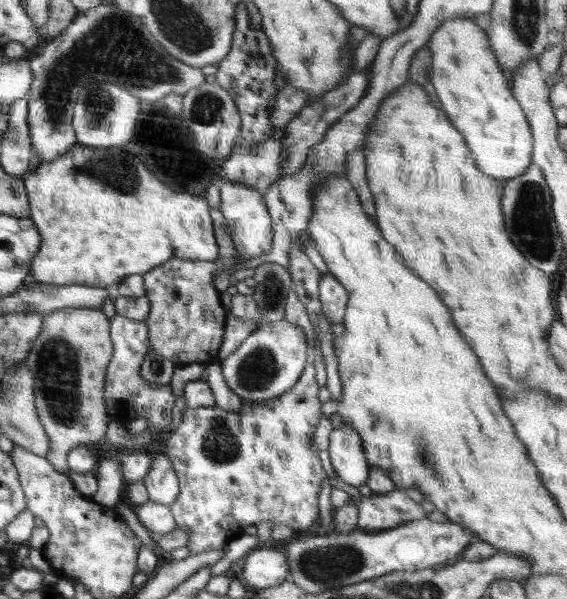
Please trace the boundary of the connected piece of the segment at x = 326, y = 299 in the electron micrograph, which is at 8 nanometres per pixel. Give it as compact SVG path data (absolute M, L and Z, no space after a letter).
M331 273L322 274L318 285L324 318L331 324L344 323L349 293Z

